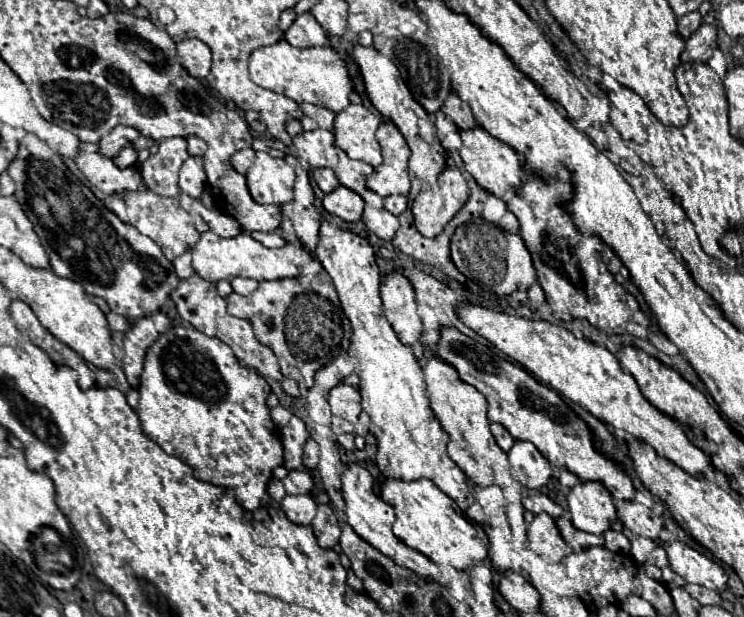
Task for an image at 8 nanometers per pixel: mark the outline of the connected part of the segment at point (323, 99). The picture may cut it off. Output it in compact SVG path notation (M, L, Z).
M278 40L276 44L272 46L262 46L262 48L256 48L250 58L248 58L248 76L254 84L266 88L266 90L272 90L272 92L278 92L290 100L294 100L296 104L302 104L302 102L310 102L310 104L316 104L316 106L324 106L332 112L342 112L350 100L348 100L348 94L352 92L352 86L354 86L354 80L350 76L350 70L348 70L348 64L336 54L334 48L328 48L328 46L316 46L316 48L294 48L290 46L286 40Z

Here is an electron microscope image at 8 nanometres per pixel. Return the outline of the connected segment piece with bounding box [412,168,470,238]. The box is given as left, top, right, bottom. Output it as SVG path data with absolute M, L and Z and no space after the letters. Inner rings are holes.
M446 168L432 192L422 192L414 198L412 214L416 230L426 236L438 236L454 214L468 200L468 184L458 168Z

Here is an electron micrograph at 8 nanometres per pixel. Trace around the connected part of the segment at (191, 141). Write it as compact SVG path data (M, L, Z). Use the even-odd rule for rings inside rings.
M188 136L186 142L188 142L188 154L190 154L190 156L202 156L202 154L206 152L206 142L200 140L200 138Z

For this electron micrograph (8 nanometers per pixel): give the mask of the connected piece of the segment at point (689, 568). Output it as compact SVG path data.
M672 540L666 544L666 554L668 554L670 570L676 576L680 576L682 580L686 580L690 584L704 586L718 594L728 588L726 586L728 578L724 574L724 570L716 562L712 562L706 556L698 554L696 550L688 548L686 544Z

